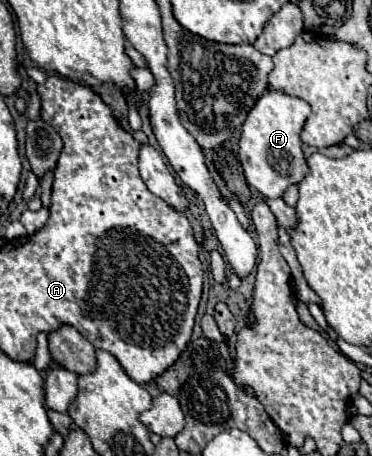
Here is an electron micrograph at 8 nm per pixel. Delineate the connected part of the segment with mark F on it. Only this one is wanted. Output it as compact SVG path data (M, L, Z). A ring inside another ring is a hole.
M271 88L265 90L257 98L255 106L249 110L241 126L239 160L247 184L257 188L265 198L283 196L289 184L299 184L309 172L303 160L301 138L299 138L299 132L309 114L311 114L311 106L303 98L287 94L283 90L271 90Z

